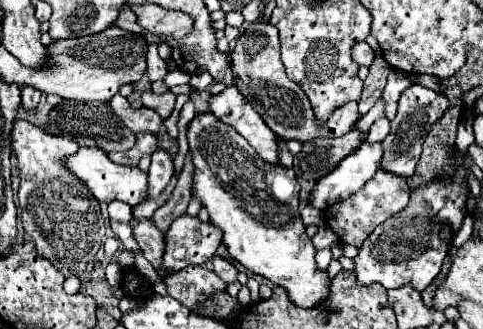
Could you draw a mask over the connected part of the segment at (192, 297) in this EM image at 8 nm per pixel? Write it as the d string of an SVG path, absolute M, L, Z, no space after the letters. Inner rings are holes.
M188 266L174 276L166 276L164 286L168 290L168 296L176 298L190 310L196 304L204 302L208 294L226 288L226 284L216 274L212 274L210 270L204 270L202 266Z

